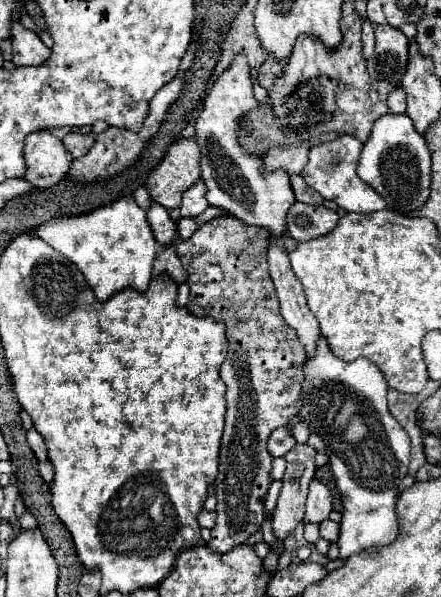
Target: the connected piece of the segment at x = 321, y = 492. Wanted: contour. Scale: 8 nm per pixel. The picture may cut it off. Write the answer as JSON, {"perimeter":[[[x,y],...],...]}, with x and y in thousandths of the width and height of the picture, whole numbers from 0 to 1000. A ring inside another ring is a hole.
{"perimeter":[[[705,804],[687,878],[728,878],[732,871],[746,868],[746,858],[751,858],[746,817],[723,804]]]}

